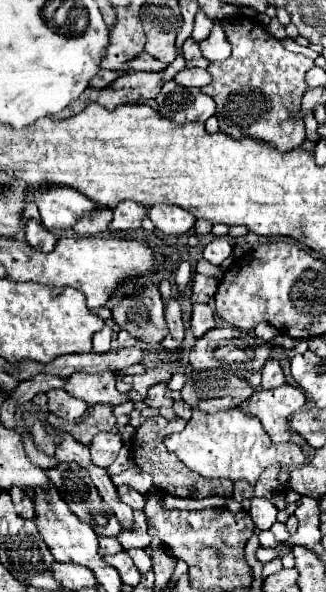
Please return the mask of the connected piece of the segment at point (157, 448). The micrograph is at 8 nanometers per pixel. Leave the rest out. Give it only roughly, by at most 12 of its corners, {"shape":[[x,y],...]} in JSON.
{"shape":[[146,420],[132,458],[180,498],[232,496],[232,480],[204,480],[164,445],[184,420]]}

